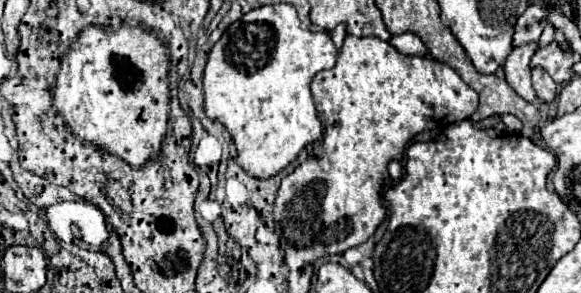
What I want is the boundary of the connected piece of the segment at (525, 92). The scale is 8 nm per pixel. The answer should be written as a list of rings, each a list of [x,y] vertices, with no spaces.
[[[528,42],[526,46],[516,46],[504,64],[506,82],[526,102],[536,100],[536,94],[532,90],[532,80],[530,80],[530,66],[528,66],[530,58],[534,56],[536,50],[538,50],[538,42]]]

